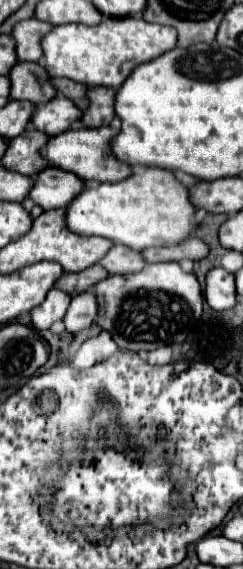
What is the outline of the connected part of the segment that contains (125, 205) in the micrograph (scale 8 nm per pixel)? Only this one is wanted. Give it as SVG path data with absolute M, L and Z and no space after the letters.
M148 167L118 183L86 185L86 189L68 205L66 225L74 233L108 237L114 243L142 251L144 247L184 243L198 227L194 215L196 207L192 207L192 201L188 199L188 187L184 187L168 169Z

